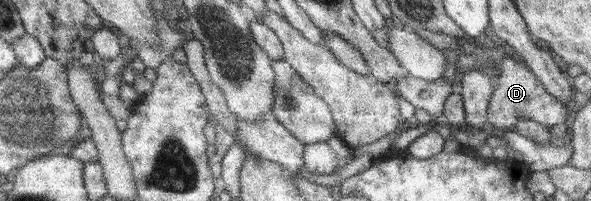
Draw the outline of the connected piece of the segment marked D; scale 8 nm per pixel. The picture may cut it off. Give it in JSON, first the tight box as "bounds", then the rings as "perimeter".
{"bounds":[486,55,567,132],"perimeter":[[[504,55],[499,61],[499,74],[492,86],[493,92],[486,110],[486,123],[492,125],[495,132],[512,132],[519,119],[529,119],[547,127],[562,123],[566,119],[567,112],[563,103],[545,90],[524,63],[516,62],[508,55]]]}

